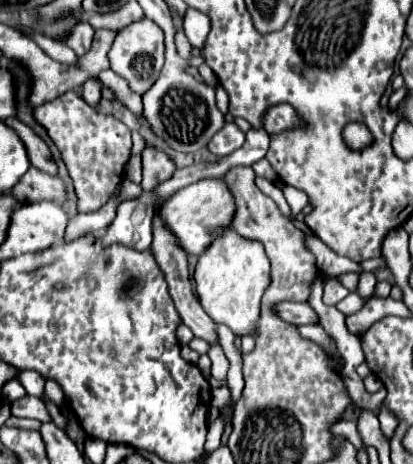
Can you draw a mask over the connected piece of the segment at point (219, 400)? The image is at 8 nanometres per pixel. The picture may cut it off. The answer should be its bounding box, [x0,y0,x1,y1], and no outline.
[212,387,234,443]

